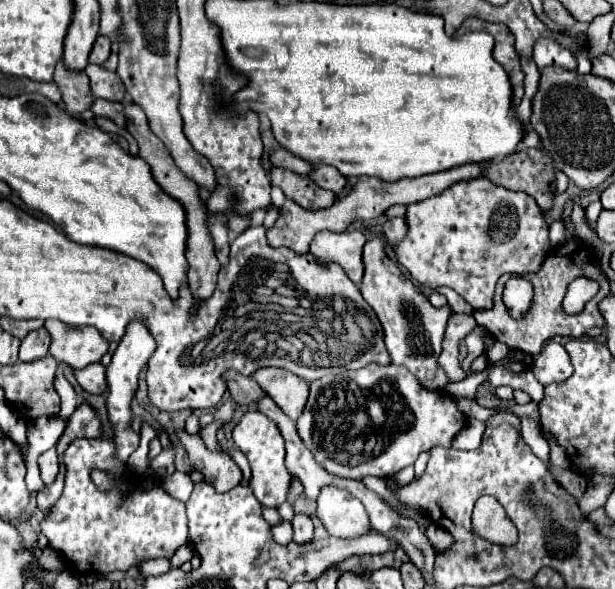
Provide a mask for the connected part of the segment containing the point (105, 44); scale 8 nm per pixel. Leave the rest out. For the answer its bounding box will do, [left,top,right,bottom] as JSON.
[89,35,111,65]

